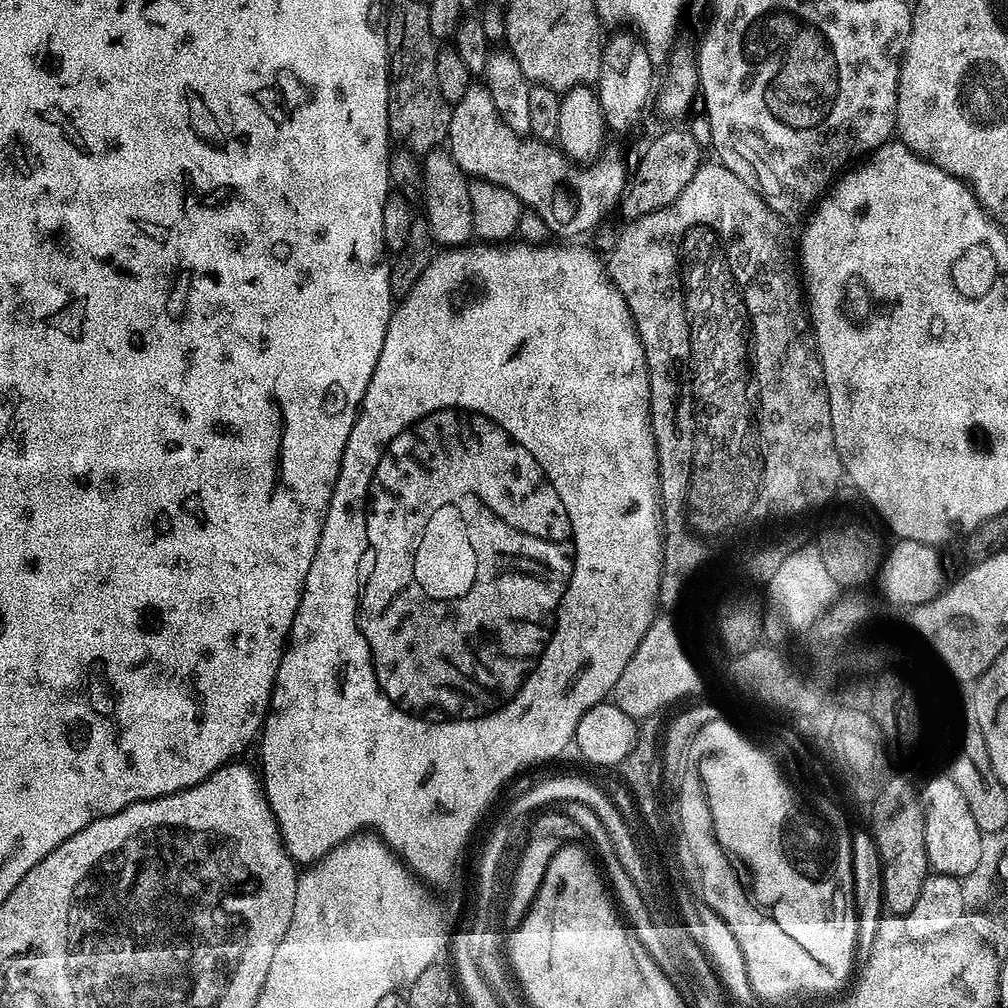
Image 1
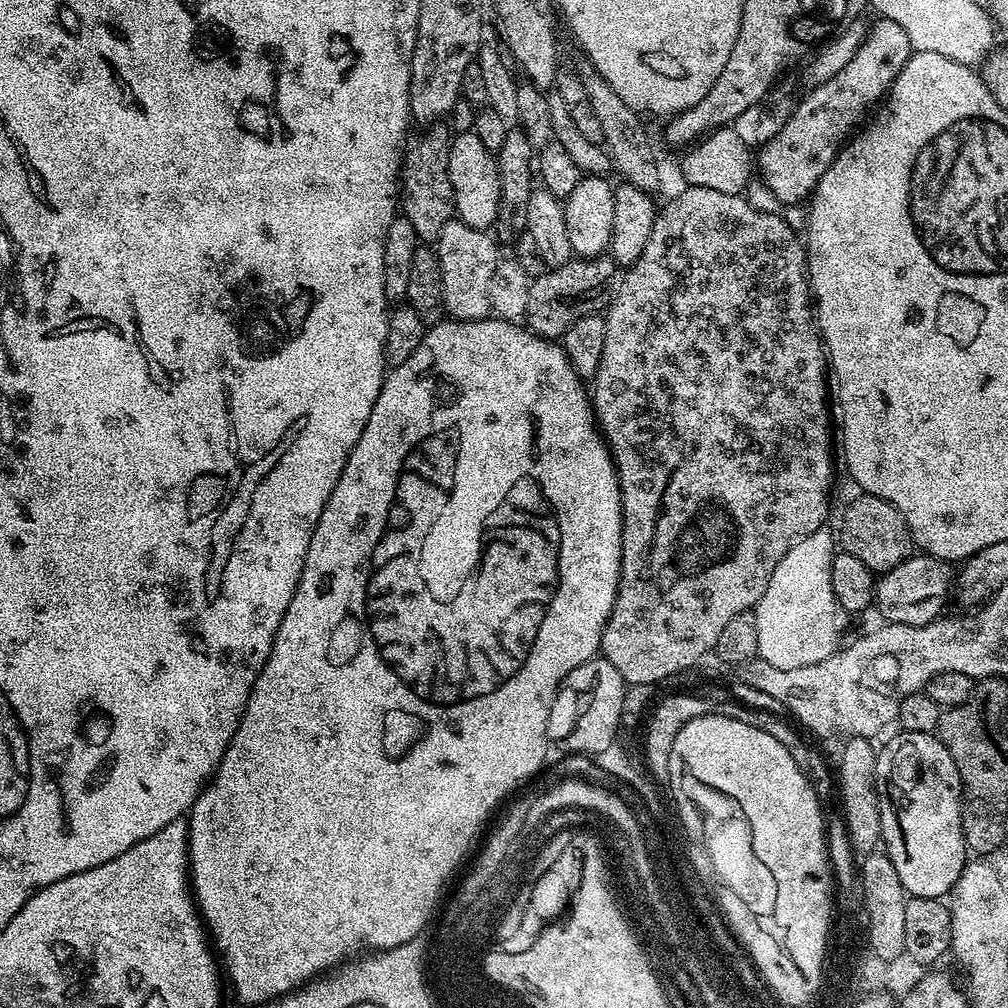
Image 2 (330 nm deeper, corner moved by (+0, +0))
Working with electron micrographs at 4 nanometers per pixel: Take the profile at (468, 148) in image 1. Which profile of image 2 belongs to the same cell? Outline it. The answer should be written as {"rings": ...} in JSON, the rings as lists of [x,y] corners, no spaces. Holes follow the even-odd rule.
{"rings":[[[462,132],[451,137],[448,146],[448,169],[452,197],[456,203],[455,215],[471,228],[491,229],[500,209],[500,183],[495,155],[486,150],[486,146],[482,146],[482,138],[478,138],[475,132]]]}

